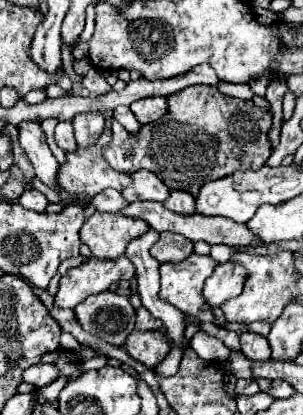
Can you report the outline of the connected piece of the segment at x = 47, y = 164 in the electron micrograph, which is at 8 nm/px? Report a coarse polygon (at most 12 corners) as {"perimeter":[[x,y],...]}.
{"perimeter":[[40,123],[18,125],[20,145],[36,177],[60,195],[62,205],[80,203],[56,183],[58,161]]}

